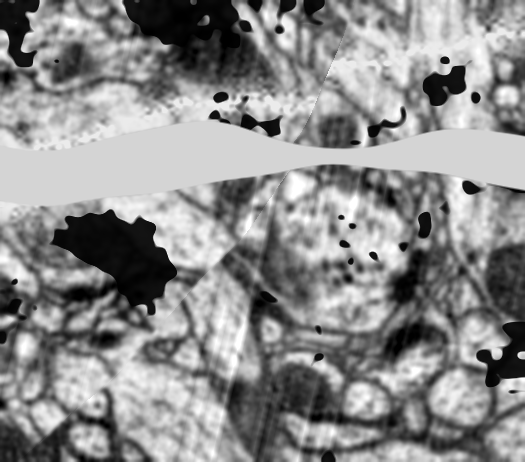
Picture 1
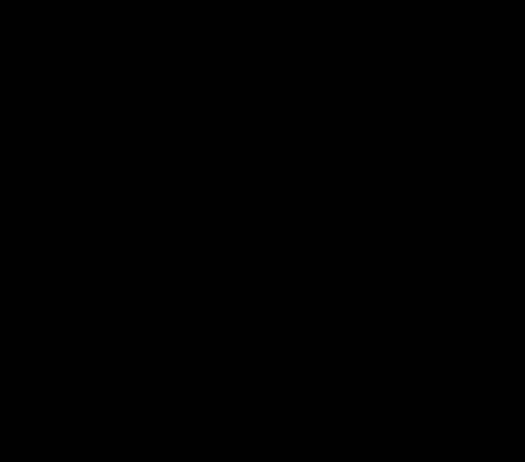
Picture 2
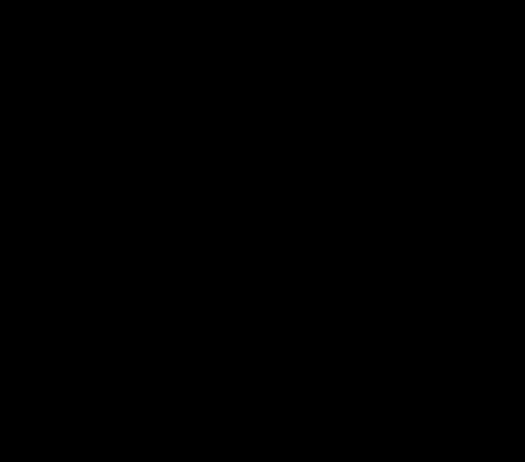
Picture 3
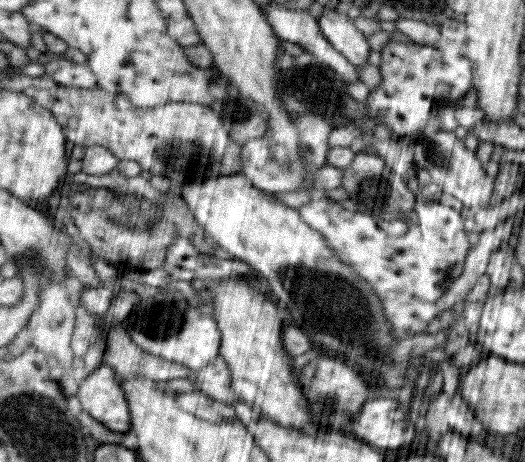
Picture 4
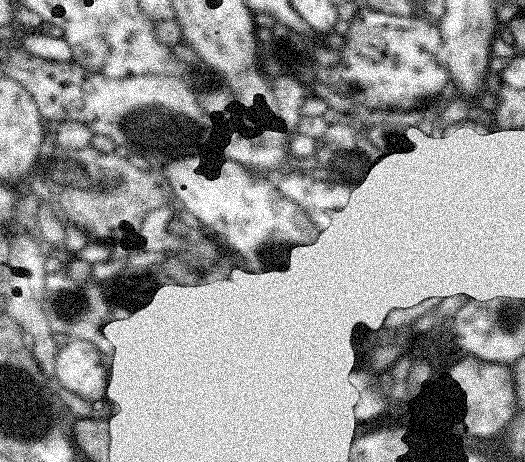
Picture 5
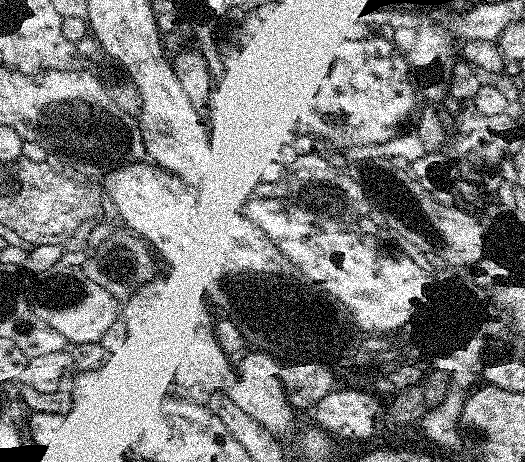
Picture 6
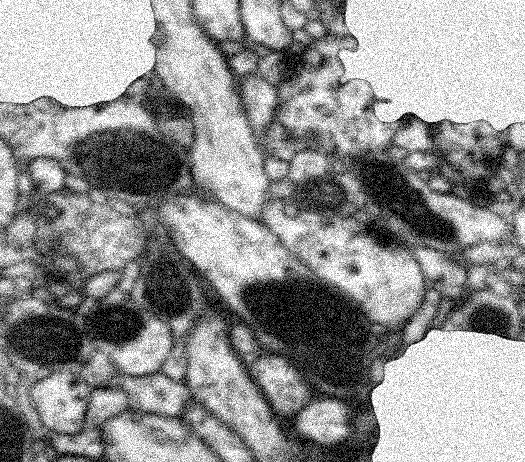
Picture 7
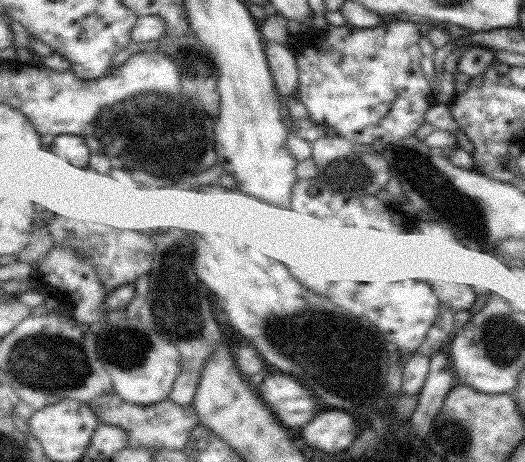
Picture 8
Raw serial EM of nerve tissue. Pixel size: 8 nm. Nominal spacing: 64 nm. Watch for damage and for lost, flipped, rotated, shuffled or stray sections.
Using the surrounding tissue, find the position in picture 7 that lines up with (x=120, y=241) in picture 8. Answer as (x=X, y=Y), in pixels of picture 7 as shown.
(x=107, y=224)

